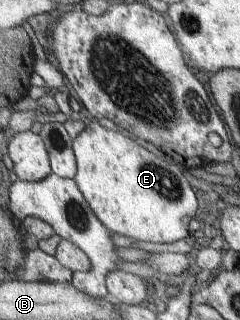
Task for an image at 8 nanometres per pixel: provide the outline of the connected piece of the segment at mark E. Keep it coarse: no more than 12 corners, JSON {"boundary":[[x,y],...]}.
{"boundary":[[96,119],[74,179],[112,233],[190,237],[204,209],[177,162]]}

